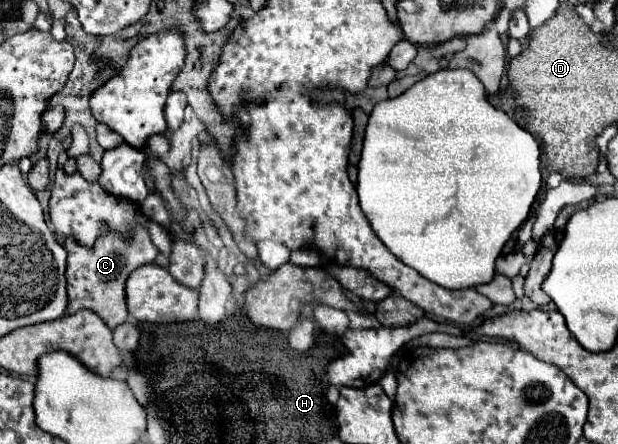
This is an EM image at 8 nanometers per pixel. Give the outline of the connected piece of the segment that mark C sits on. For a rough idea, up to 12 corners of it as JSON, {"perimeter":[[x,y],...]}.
{"perimeter":[[103,233],[93,247],[65,239],[67,313],[95,311],[113,329],[129,315],[125,281],[157,247]]}

